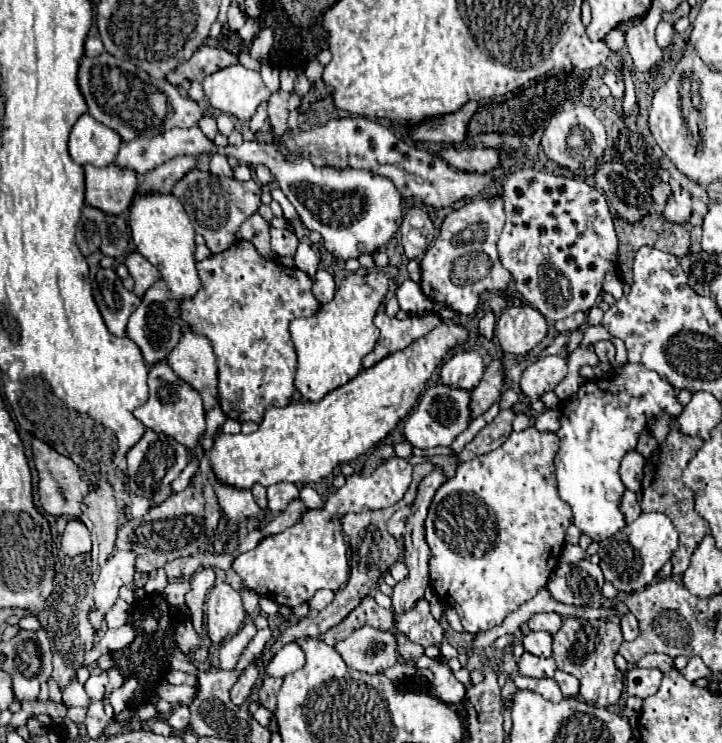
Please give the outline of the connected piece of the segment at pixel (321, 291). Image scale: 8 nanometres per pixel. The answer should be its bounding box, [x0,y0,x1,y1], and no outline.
[313,270,337,304]

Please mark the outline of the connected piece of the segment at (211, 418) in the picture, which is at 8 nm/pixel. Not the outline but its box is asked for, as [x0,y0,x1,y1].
[202,407,227,455]

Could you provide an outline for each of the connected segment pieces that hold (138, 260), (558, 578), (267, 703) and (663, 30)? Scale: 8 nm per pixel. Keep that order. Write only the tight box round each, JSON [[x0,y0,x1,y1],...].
[[125,252,161,298],[547,572,583,606],[259,676,283,712],[657,22,675,48]]

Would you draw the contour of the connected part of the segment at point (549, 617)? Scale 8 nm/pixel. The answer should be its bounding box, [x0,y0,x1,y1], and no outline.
[527,612,561,634]

